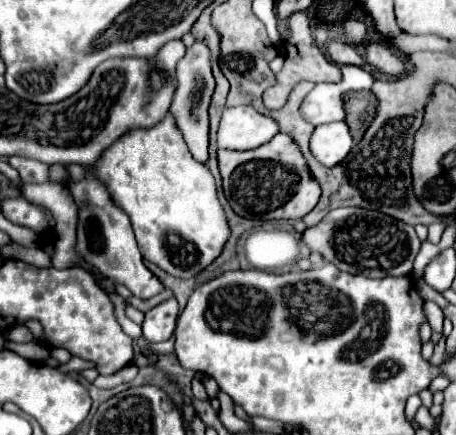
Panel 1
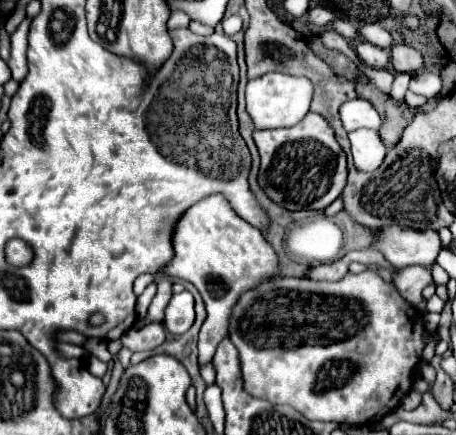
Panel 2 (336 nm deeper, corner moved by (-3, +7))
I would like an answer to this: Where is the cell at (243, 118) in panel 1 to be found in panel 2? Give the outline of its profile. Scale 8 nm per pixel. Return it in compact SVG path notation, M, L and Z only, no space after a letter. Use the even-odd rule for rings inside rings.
M266 73L258 79L248 81L246 85L246 109L256 125L256 129L276 129L276 127L292 127L304 119L310 111L314 87L306 77L292 77L284 73Z

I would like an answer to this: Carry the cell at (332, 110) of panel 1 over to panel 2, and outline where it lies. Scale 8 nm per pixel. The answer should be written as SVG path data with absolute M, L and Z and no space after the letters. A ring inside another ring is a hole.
M356 99L348 101L340 109L340 119L344 123L346 131L356 131L356 129L380 129L382 119L372 107L370 101L366 99Z

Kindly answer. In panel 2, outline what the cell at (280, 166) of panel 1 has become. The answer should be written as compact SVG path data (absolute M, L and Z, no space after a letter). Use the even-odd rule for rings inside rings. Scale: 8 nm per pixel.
M310 111L294 127L254 131L254 141L262 157L258 183L278 205L290 211L326 209L344 191L346 155L340 149L332 127L322 115Z

